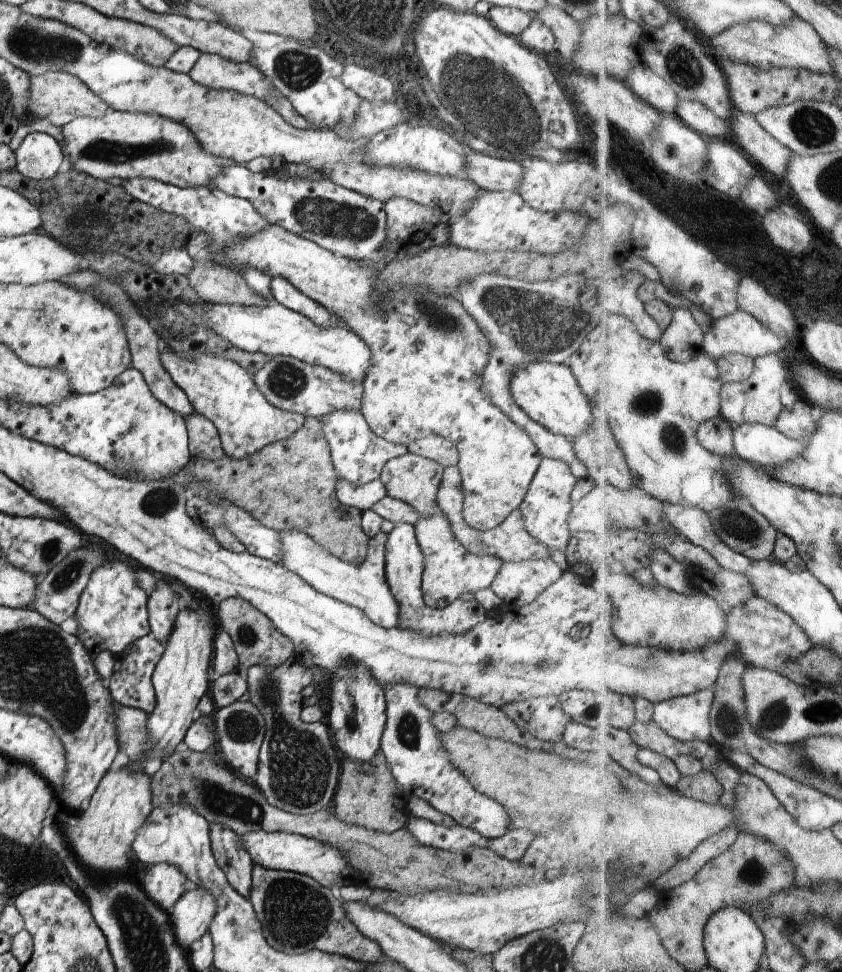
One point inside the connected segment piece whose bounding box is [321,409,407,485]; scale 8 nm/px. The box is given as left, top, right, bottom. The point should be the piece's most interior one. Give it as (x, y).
(359, 455)

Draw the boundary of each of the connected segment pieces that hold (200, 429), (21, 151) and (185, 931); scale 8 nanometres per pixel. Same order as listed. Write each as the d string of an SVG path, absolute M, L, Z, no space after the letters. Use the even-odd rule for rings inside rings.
M200 413L182 417L189 436L189 451L192 458L216 460L224 456L220 435L216 426Z
M28 133L15 150L15 169L26 178L48 180L64 167L63 150L47 133Z
M189 886L169 911L177 943L186 949L198 941L209 930L216 909L216 899L209 890Z

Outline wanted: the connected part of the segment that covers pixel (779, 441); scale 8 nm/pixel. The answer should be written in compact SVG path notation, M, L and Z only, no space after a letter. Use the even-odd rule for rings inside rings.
M745 422L735 429L737 451L752 463L769 465L785 463L810 444L811 436L790 438L777 426L768 423Z

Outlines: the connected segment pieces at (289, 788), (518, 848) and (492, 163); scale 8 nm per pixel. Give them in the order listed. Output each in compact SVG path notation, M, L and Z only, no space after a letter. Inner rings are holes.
M296 659L288 660L277 667L255 664L247 670L247 691L249 701L257 707L265 720L265 735L259 750L259 761L254 782L265 796L265 799L276 808L295 815L313 815L326 810L333 798L339 783L340 764L330 739L328 727L321 721L305 723L301 719L302 690L314 684L313 672Z
M510 829L501 837L488 838L486 847L492 849L503 859L517 861L522 858L535 838L535 833L528 832L527 829Z
M479 151L467 154L466 178L486 191L516 192L523 177L523 162L497 158Z

